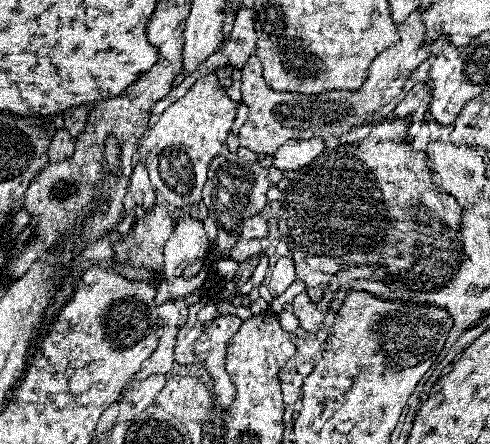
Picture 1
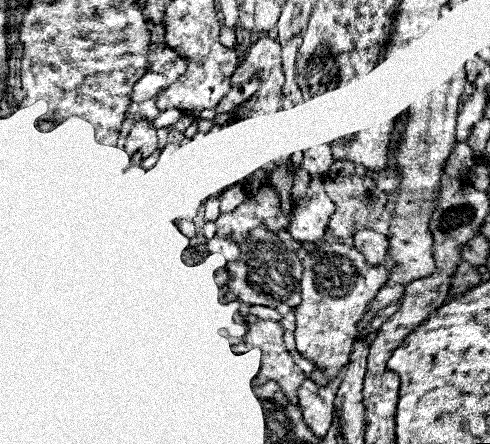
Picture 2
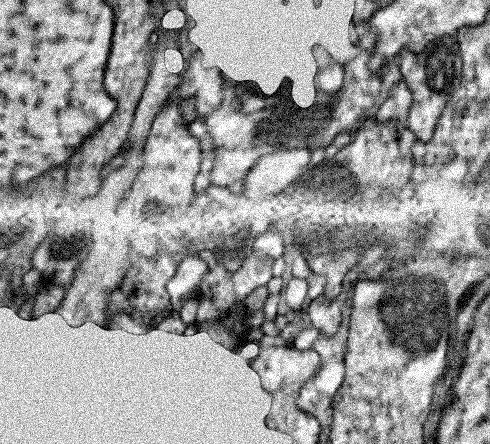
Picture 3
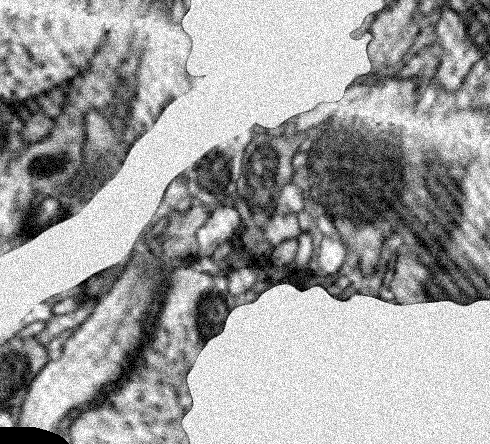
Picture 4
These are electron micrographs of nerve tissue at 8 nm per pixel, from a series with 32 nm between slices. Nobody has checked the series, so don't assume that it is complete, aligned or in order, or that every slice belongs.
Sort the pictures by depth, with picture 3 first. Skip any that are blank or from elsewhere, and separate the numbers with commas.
3, 2, 4, 1

